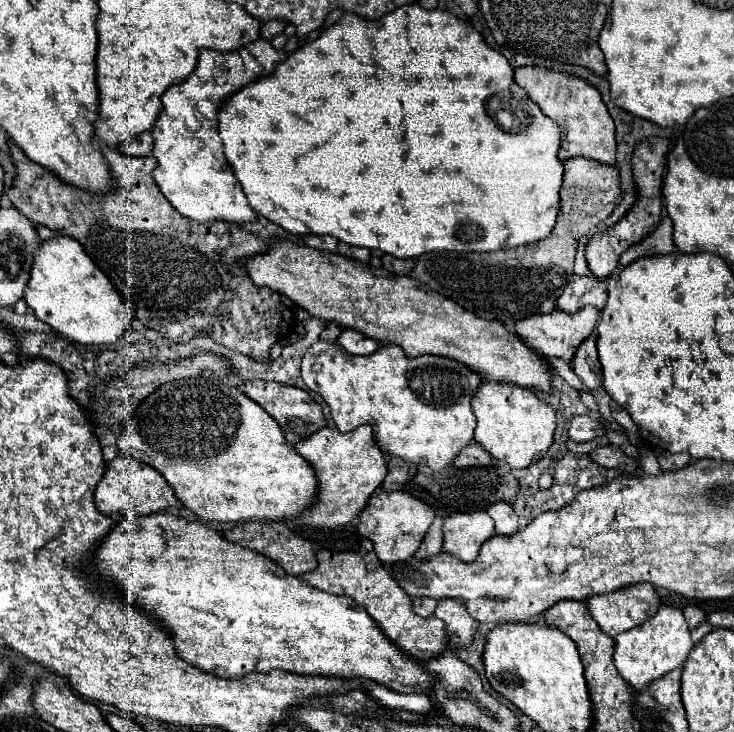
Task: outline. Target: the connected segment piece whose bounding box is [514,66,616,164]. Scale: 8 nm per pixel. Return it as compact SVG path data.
M540 66L516 68L514 78L528 92L528 96L546 112L546 116L550 116L562 128L560 160L584 156L584 158L598 160L602 164L616 164L614 120L610 118L598 88L594 88L584 78L558 72L558 70L540 68Z

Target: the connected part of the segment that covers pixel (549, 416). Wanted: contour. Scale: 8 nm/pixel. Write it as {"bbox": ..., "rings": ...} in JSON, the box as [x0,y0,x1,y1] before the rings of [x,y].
{"bbox":[474,382,556,470],"rings":[[[484,382],[474,398],[474,414],[478,420],[474,440],[482,444],[498,462],[506,462],[514,470],[528,468],[540,460],[554,442],[556,412],[530,388],[522,388],[518,384]]]}

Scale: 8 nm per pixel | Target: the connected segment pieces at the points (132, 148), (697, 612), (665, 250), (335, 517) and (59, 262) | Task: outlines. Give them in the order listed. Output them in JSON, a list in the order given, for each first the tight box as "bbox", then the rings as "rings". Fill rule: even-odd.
[{"bbox":[118,132,154,156],"rings":[[[144,132],[134,142],[126,142],[122,146],[118,146],[118,150],[126,156],[148,156],[154,150],[154,138],[150,132]]]},{"bbox":[684,606,706,628],"rings":[[[686,606],[686,608],[684,608],[684,618],[686,618],[686,622],[688,622],[690,628],[696,628],[706,616],[704,616],[704,612],[702,612],[700,608],[696,608],[696,606]]]},{"bbox":[620,216,674,266],"rings":[[[668,216],[662,218],[660,226],[648,236],[648,240],[642,240],[640,244],[634,244],[630,250],[626,250],[620,258],[620,266],[628,266],[632,260],[654,256],[654,254],[670,254],[674,252],[674,240],[672,240],[672,220]]]},{"bbox":[294,426,388,528],"rings":[[[326,426],[320,432],[314,432],[306,440],[298,442],[294,448],[316,468],[320,482],[320,502],[302,514],[298,524],[312,524],[318,528],[350,524],[358,518],[370,496],[376,492],[376,488],[380,488],[388,474],[386,456],[374,440],[372,426],[358,426],[348,434]]]},{"bbox":[24,234,130,344],"rings":[[[62,234],[40,242],[24,300],[38,320],[80,344],[114,344],[124,336],[130,322],[130,310],[122,302],[118,290],[98,270],[82,244]]]}]

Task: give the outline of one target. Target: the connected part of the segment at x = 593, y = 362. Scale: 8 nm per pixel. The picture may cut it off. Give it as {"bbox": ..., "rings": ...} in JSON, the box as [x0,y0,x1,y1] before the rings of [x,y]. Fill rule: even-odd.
{"bbox":[572,338,602,390],"rings":[[[594,338],[582,342],[582,346],[578,348],[578,352],[572,360],[572,368],[588,390],[602,388],[602,372],[600,372],[600,362],[598,362]]]}

